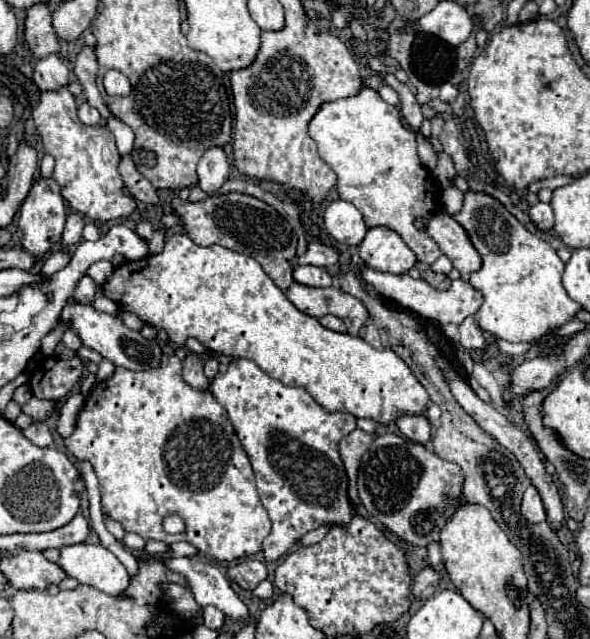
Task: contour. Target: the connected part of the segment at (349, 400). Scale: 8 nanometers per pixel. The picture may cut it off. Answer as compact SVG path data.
M176 233L166 241L162 253L148 255L140 261L128 261L114 269L110 279L104 283L104 295L156 329L164 329L170 341L178 347L182 347L188 337L196 337L212 351L254 361L262 371L284 385L304 387L324 411L342 411L358 419L372 419L380 425L390 425L396 417L404 417L404 413L426 415L430 403L426 389L392 349L378 351L360 337L324 329L318 319L300 313L262 271L260 263L248 255L220 245L198 247L188 235Z

